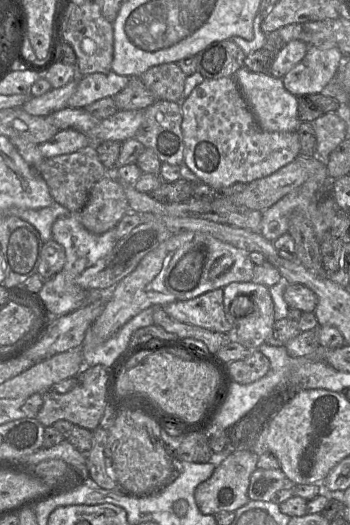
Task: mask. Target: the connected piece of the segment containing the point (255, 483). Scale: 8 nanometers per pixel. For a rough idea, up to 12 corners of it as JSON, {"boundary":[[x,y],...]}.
{"boundary":[[279,469],[251,474],[249,500],[271,501],[294,484]]}

